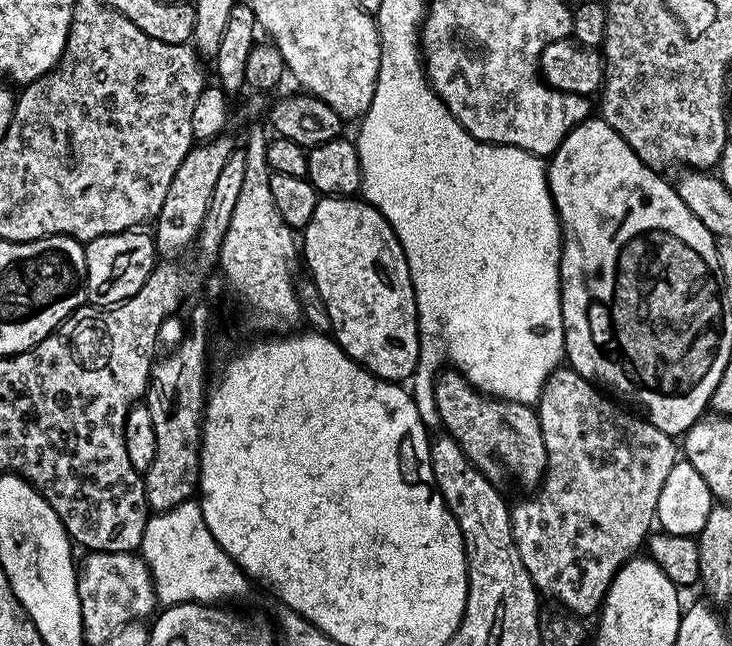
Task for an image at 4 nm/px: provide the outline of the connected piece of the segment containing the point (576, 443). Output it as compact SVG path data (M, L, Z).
M557 370L553 372L550 379L548 379L547 386L544 387L544 393L541 394L538 405L538 415L544 441L546 442L546 454L548 455L548 471L545 472L542 487L539 489L539 492L541 491L540 496L534 497L533 500L524 500L521 504L513 503L510 508L514 542L518 546L518 554L534 582L537 593L543 594L545 597L547 597L546 595L553 596L558 603L565 604L572 612L594 611L593 613L595 613L603 605L608 586L612 583L614 575L614 568L604 564L599 550L592 548L592 540L588 536L632 536L634 543L643 545L646 537L654 528L656 511L658 510L658 498L662 491L663 483L666 482L667 474L670 473L671 468L678 461L678 448L677 445L676 448L672 445L675 444L673 437L667 436L662 430L658 430L658 426L651 424L643 415L636 414L637 416L631 416L626 409L619 408L614 401L607 400L603 394L605 395L593 381L582 378L574 371Z

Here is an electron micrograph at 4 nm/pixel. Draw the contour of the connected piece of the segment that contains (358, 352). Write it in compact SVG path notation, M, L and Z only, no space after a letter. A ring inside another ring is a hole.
M324 196L317 199L314 206L314 218L310 218L310 222L302 230L302 236L304 236L304 260L308 263L309 270L312 271L309 272L310 279L318 286L318 294L330 314L332 332L336 343L340 345L342 351L351 360L357 360L362 368L365 368L367 372L374 373L375 376L379 376L380 379L393 382L407 381L415 373L416 363L420 361L420 323L416 321L416 295L412 289L408 259L390 226L390 222L386 222L384 215L374 205L365 202L363 199L346 196Z

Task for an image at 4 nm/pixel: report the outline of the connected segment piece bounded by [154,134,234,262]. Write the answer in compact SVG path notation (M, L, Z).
M221 134L211 140L193 143L192 149L182 158L182 166L174 173L170 181L170 190L166 190L166 202L162 202L160 215L155 217L156 232L154 243L156 251L165 261L172 262L187 250L200 235L202 218L206 218L206 210L210 210L210 198L214 194L214 186L218 183L222 169L234 151L232 140L228 134Z

